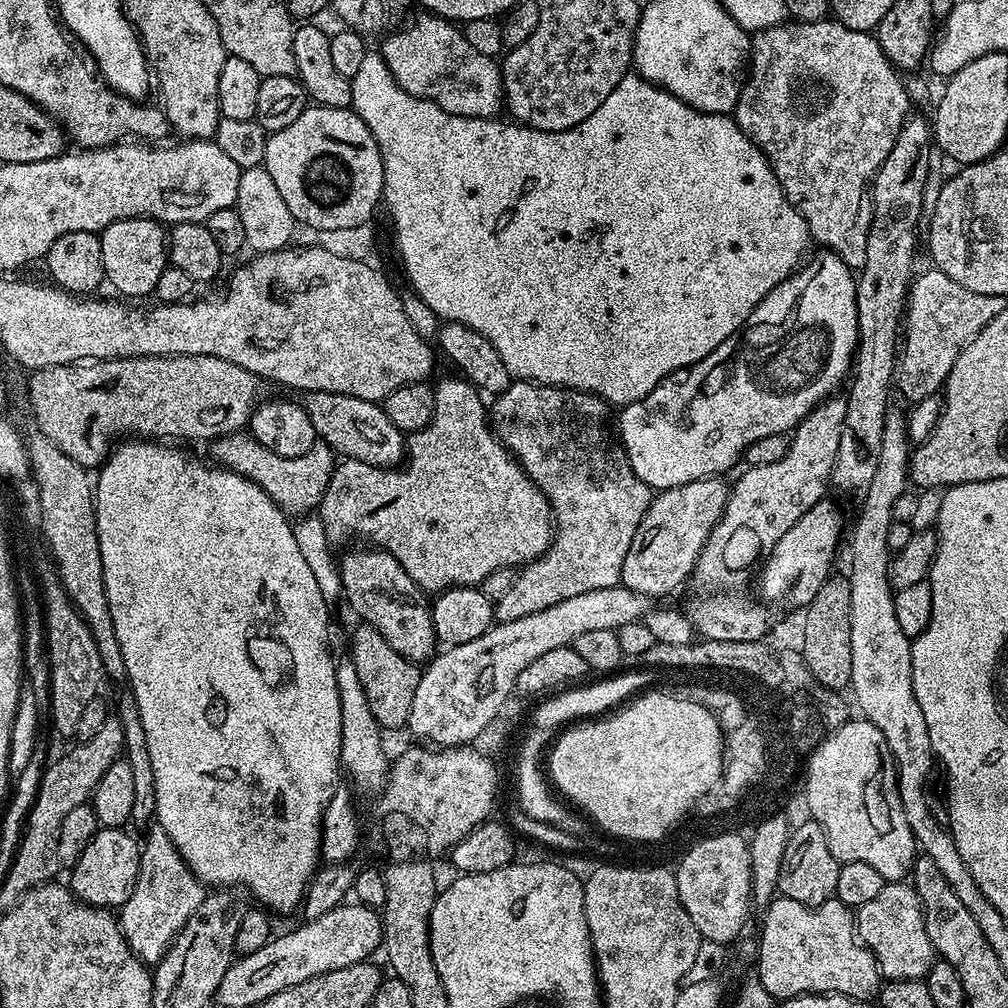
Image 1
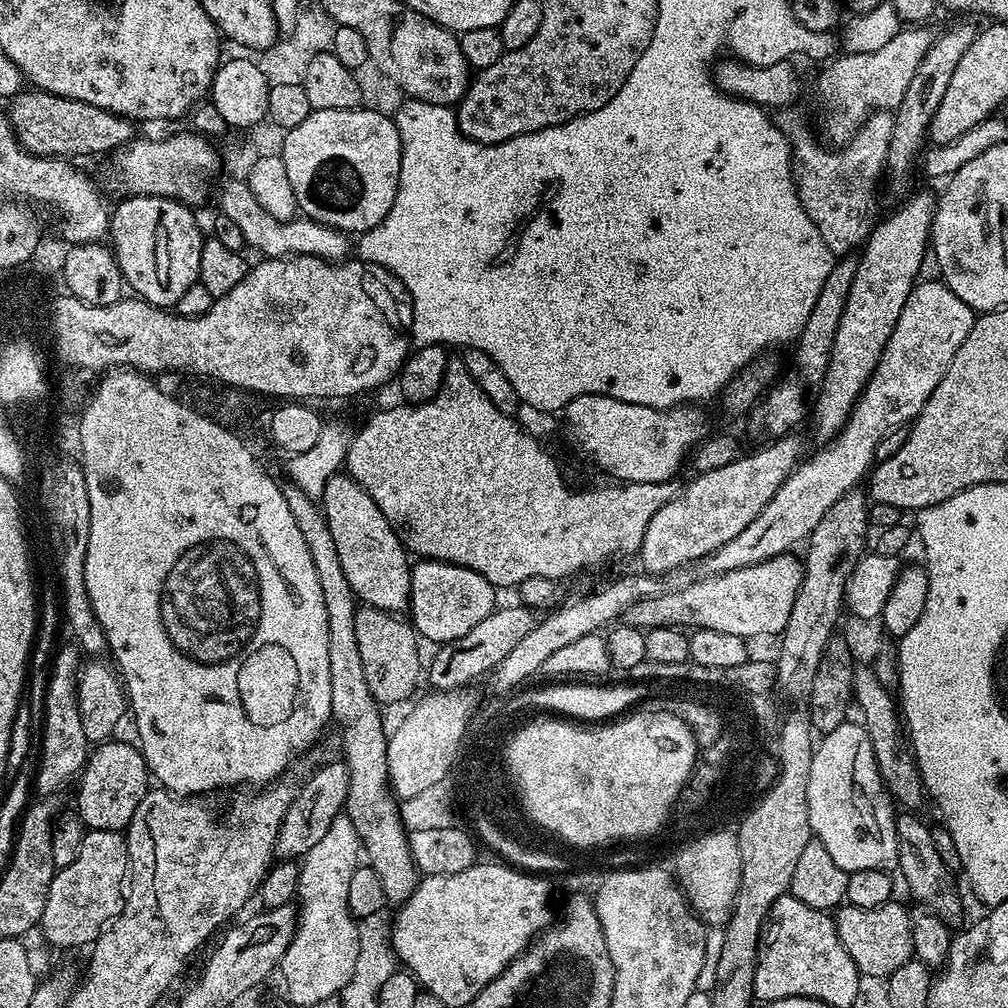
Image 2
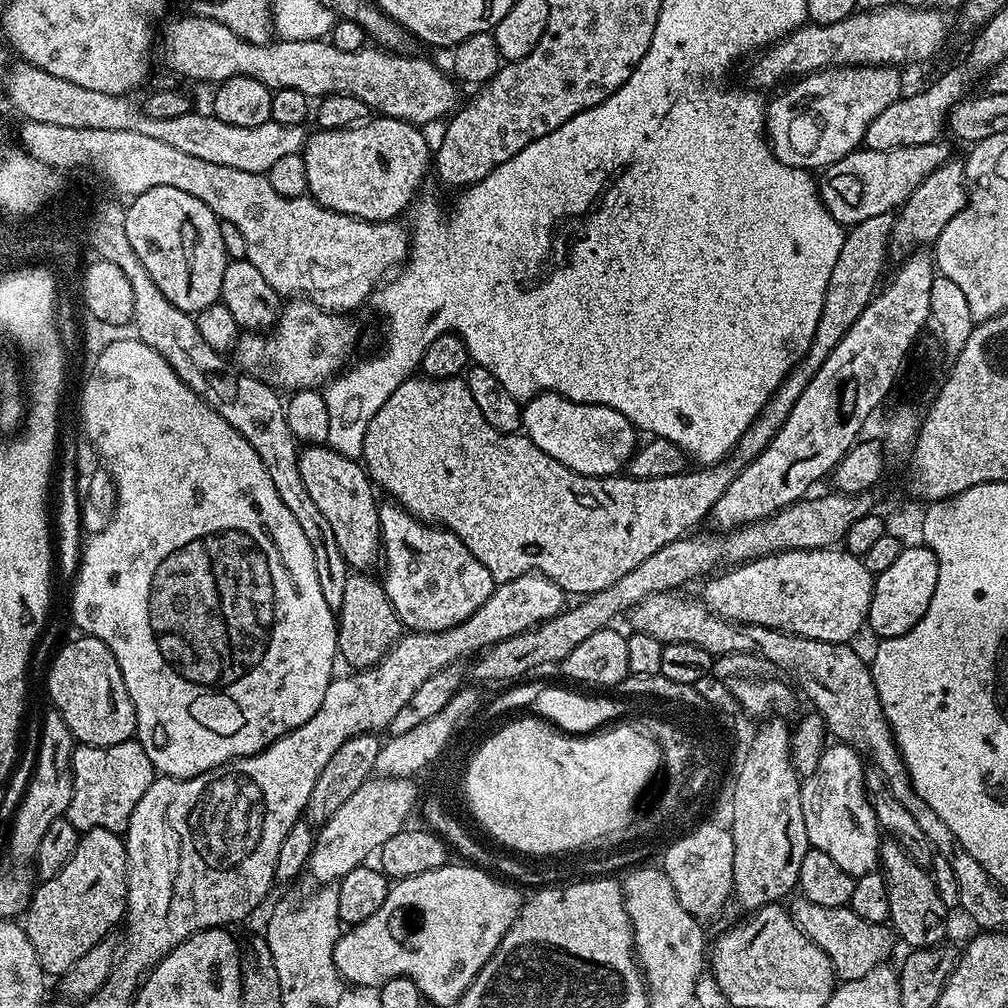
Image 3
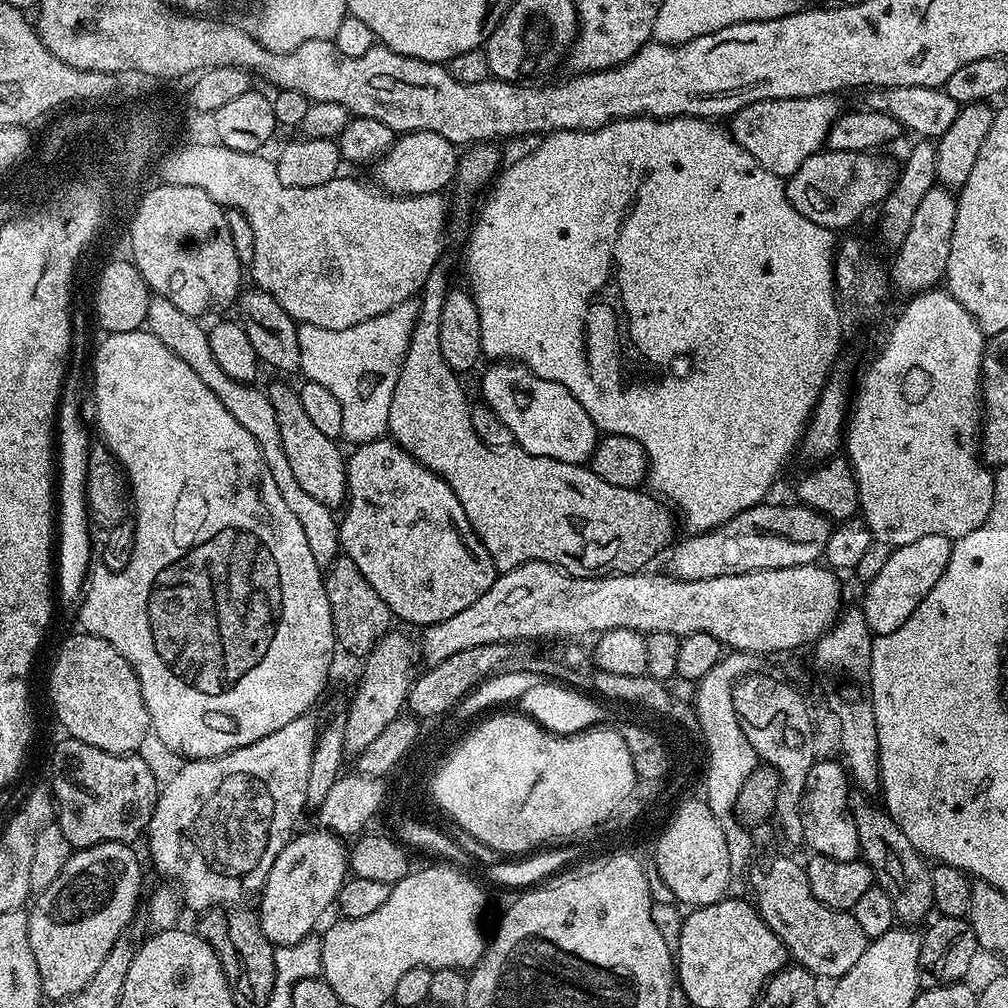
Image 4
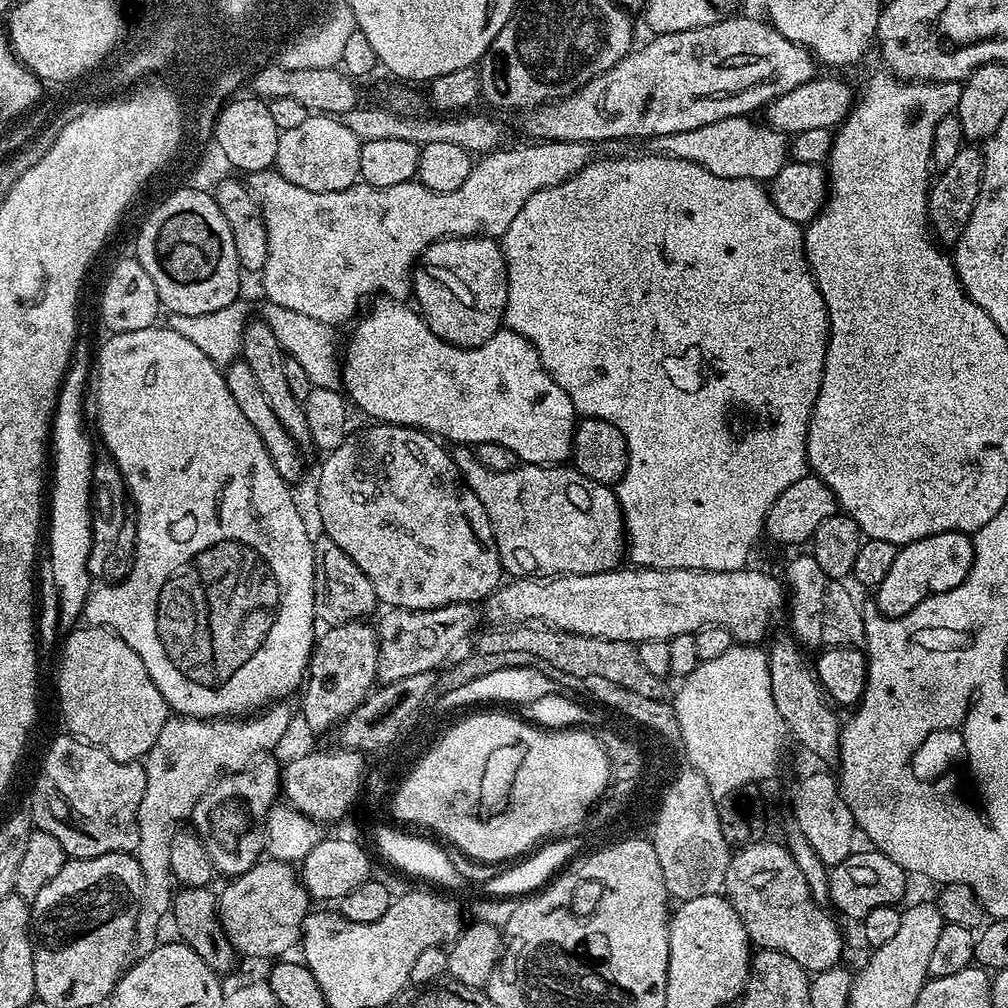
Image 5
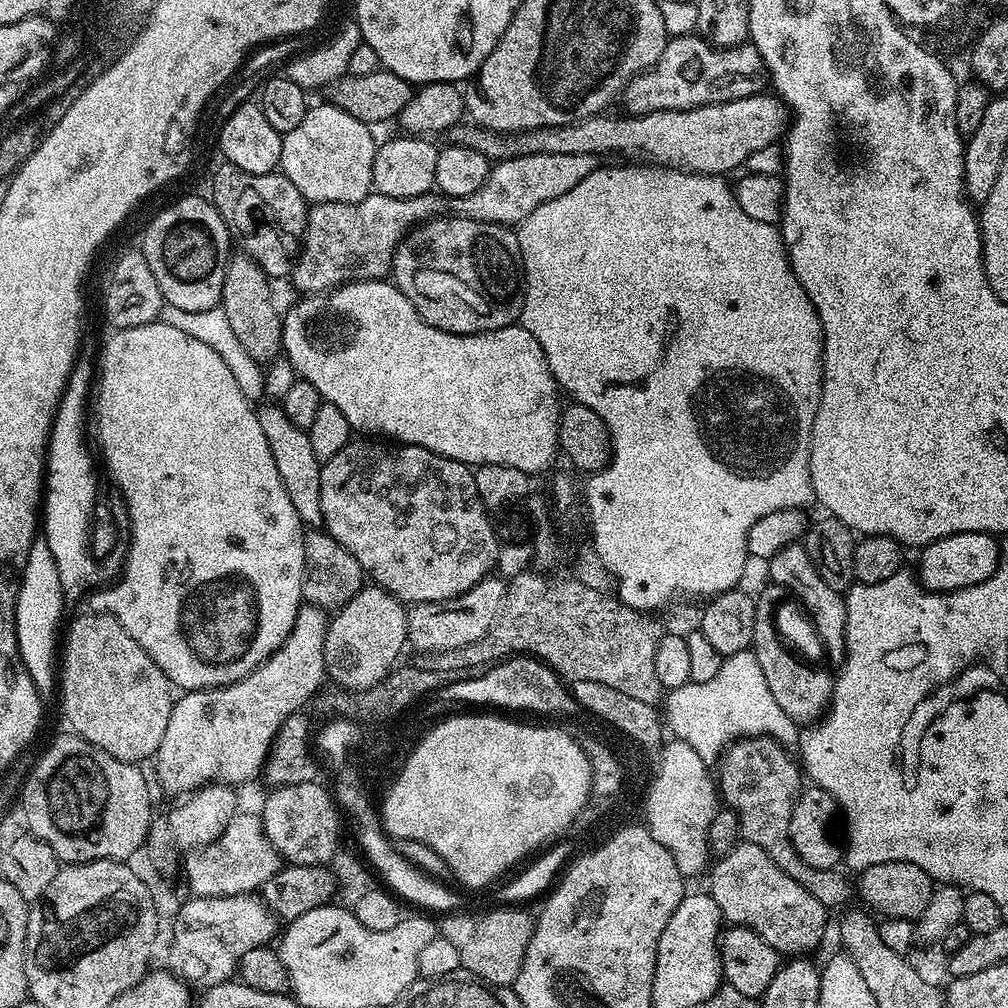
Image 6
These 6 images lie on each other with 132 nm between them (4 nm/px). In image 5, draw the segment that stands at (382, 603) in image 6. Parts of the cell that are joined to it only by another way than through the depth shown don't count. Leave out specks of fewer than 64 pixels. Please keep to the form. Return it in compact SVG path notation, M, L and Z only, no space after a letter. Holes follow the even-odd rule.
M351 620L348 624L333 624L317 635L302 688L304 724L310 731L328 732L332 727L333 731L363 700L368 699L378 680L379 649L377 629L373 625L371 628L368 622Z

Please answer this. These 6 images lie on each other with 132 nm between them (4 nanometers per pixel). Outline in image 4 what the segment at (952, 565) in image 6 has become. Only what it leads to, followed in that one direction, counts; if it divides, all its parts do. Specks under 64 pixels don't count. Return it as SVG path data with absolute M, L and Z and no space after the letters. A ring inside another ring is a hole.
M930 534L927 538L918 538L914 542L906 542L906 546L892 549L890 558L886 558L886 567L863 589L862 611L873 634L881 636L898 630L898 626L918 610L926 594L930 594L938 578L942 578L950 562L952 545L953 541L942 534Z

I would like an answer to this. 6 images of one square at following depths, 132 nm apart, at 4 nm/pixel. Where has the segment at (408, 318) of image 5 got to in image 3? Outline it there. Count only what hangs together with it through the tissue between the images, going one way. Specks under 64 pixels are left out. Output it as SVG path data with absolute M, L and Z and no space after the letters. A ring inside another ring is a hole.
M539 392L522 408L522 428L534 446L583 476L615 476L638 447L637 429L610 406L579 404L556 392Z

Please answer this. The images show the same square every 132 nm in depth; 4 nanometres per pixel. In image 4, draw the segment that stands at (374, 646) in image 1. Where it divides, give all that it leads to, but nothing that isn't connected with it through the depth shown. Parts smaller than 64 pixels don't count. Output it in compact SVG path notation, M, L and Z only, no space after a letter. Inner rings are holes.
M339 555L336 561L326 569L324 576L326 598L332 611L332 625L336 635L336 643L341 649L353 652L359 658L367 657L377 642L387 636L394 624L392 611L378 598L374 586L362 578L362 570L354 566L354 562L346 555Z

